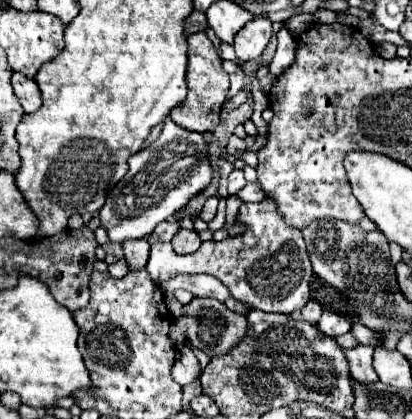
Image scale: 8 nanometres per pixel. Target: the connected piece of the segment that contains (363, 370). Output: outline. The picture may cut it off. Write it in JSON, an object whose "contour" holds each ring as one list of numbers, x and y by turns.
{"contour":[[358,344,354,348,342,348,342,352,346,354,346,360,350,364,350,374,354,376,354,380,358,380,362,384,378,380,378,376,374,374,374,368,372,368,372,354,374,354,372,346]]}

